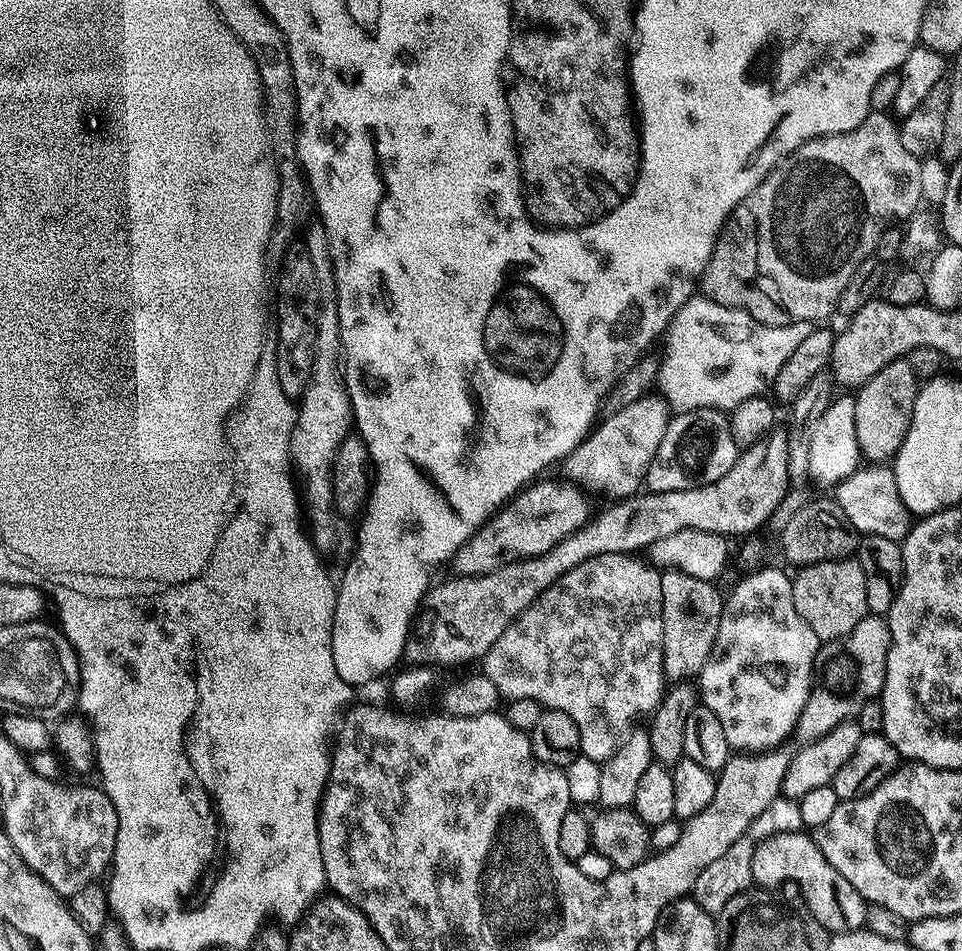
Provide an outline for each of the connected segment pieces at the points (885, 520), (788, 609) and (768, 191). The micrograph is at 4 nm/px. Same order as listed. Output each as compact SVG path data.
M861 466L841 484L835 485L834 492L836 505L846 514L857 533L900 542L908 535L908 530L914 523L913 517L898 494L898 482L891 467Z
M760 568L757 572L749 574L745 580L740 580L732 588L732 593L727 593L724 609L722 610L722 622L718 622L718 634L714 638L714 646L708 655L708 661L702 666L698 677L698 696L702 701L703 707L714 710L714 718L718 718L718 722L722 722L722 730L726 734L726 742L730 742L730 746L734 750L739 750L744 754L755 754L765 750L772 750L777 747L779 740L784 740L796 728L796 723L800 720L800 715L805 715L808 706L808 696L812 693L814 687L814 677L812 667L814 666L814 658L819 650L821 641L818 634L814 634L814 630L810 630L810 626L806 626L806 622L802 618L802 614L798 614L798 610L794 610L794 590L792 589L793 577L787 576L780 568Z
M871 111L861 124L854 126L854 130L846 130L833 136L819 136L798 146L798 150L794 150L788 157L781 160L768 173L767 178L753 192L746 194L746 198L742 198L742 202L738 202L736 209L728 215L724 229L720 231L714 250L710 254L710 262L704 267L704 273L699 278L699 291L707 300L713 300L722 306L738 308L747 305L748 296L744 293L744 287L747 286L752 272L761 272L772 283L772 292L776 295L777 302L789 312L792 320L827 321L824 319L831 312L837 311L842 298L842 290L846 290L846 282L850 282L854 270L858 270L858 266L863 262L865 256L875 253L878 238L882 238L882 230L886 230L897 222L907 221L908 217L921 207L920 195L924 192L924 172L920 169L920 164L922 164L921 157L910 154L910 150L906 150L906 146L902 146L897 121L888 112Z

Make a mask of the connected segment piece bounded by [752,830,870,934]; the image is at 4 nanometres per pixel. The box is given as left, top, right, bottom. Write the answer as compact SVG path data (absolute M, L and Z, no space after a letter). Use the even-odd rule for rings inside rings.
M799 831L777 832L770 834L764 842L757 843L753 858L753 881L764 890L772 890L768 888L776 888L787 880L797 884L804 895L809 914L825 928L821 928L825 933L861 931L868 923L869 905L862 894L858 894L858 890L854 890L854 886L850 886L850 882L846 882L846 878L842 878L842 874L838 874L830 862L826 862L826 854L818 850L815 839L807 831Z

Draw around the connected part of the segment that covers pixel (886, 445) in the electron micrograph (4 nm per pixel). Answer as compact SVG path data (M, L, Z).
M906 358L882 366L874 378L860 385L854 396L854 434L858 434L860 454L865 461L880 462L883 456L895 457L912 421L917 391L918 381Z

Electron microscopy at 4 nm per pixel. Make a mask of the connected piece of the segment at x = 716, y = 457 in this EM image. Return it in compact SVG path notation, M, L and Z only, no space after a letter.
M695 408L689 412L676 412L668 421L666 435L646 477L649 492L677 492L694 490L710 482L718 482L730 466L734 466L738 449L734 434L730 434L729 413L719 408Z

